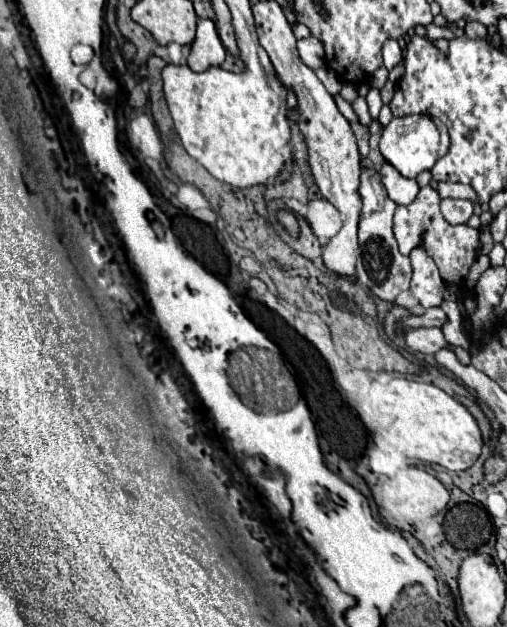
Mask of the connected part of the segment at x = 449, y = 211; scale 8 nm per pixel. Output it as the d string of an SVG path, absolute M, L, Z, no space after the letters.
M442 200L442 216L448 224L466 224L472 216L472 208L474 204L468 200Z

